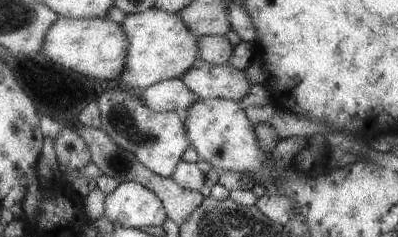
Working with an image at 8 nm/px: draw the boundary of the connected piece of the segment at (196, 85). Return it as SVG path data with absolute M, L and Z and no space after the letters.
M198 62L179 77L183 85L198 100L223 98L239 102L249 90L245 73L227 64L206 64Z

